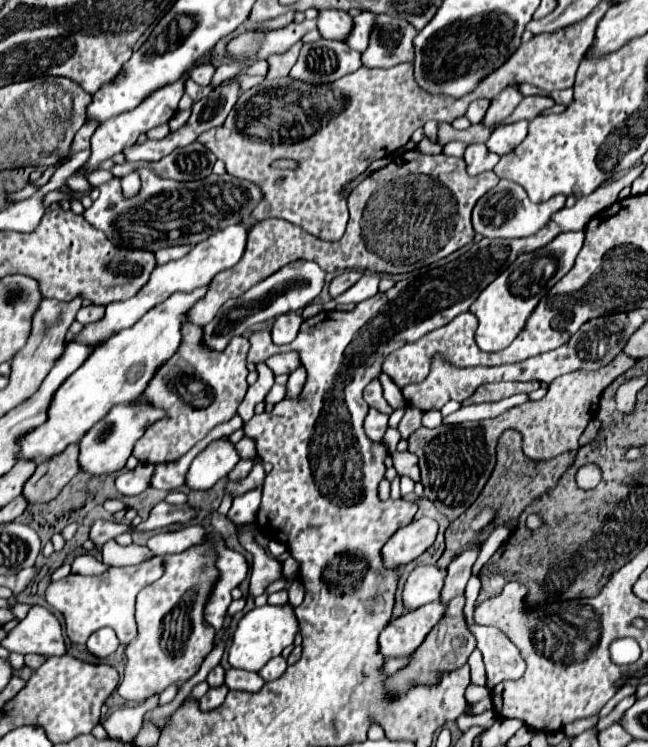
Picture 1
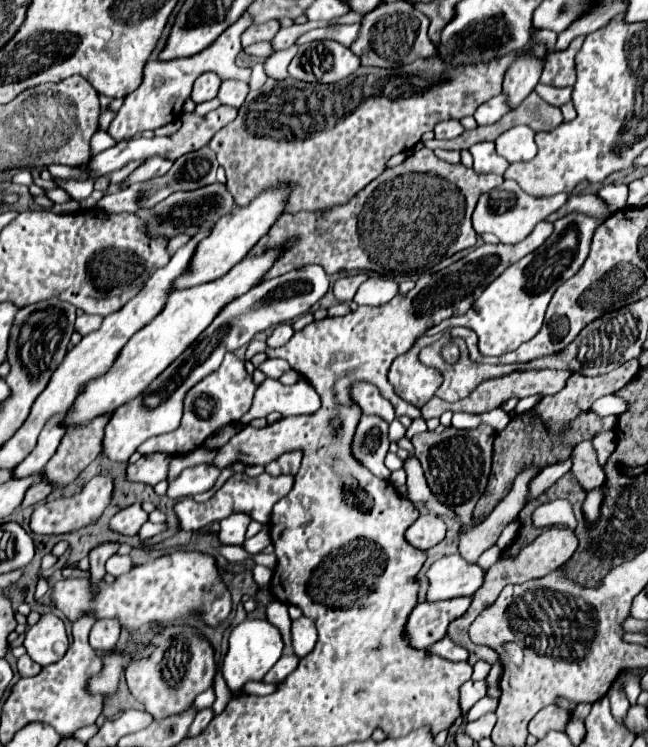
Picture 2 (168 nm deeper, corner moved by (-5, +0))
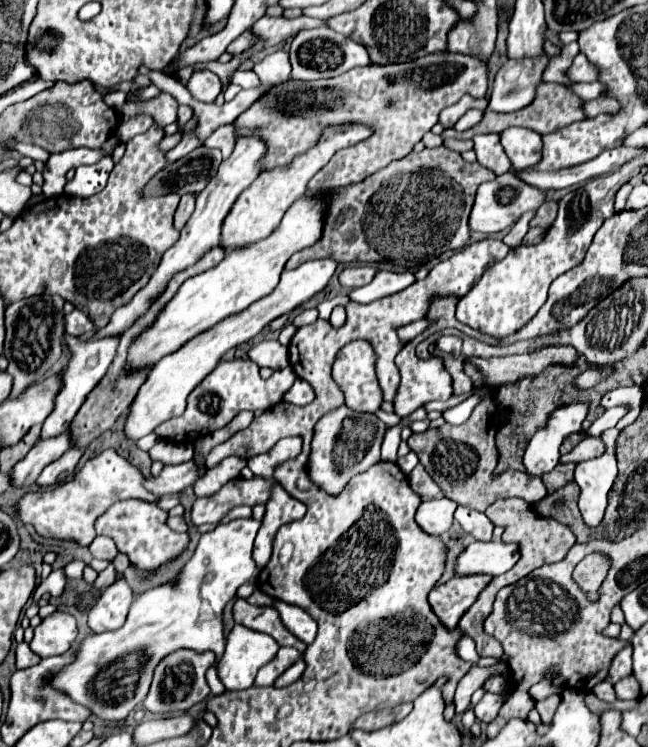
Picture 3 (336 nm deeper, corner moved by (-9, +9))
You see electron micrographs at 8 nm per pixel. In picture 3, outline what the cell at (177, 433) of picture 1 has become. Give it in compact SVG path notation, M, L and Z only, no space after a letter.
M242 359L220 361L218 367L190 393L184 415L164 421L162 425L158 425L154 429L154 433L160 439L172 439L172 441L180 441L180 443L190 441L194 435L210 433L212 429L220 429L220 427L228 425L244 409L248 409L248 411L272 409L274 405L278 405L282 401L284 393L290 389L294 379L296 379L296 373L292 367L274 371L274 375L270 379L262 379L260 367L254 365L254 361L242 361Z

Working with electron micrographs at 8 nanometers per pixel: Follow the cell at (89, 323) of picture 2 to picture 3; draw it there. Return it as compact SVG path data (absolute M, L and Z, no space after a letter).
M74 309L70 315L66 315L66 333L68 335L82 335L94 331L94 323L82 313L80 309Z

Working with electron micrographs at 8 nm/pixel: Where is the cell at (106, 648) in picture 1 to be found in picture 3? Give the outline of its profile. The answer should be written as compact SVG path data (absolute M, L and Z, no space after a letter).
M118 577L112 585L104 589L96 605L88 613L88 627L94 633L104 633L124 625L128 609L132 605L132 589L126 577Z

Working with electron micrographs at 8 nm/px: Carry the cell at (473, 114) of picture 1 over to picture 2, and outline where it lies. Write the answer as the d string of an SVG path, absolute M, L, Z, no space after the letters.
M500 94L500 96L492 98L490 102L482 104L482 106L474 112L474 120L476 120L478 124L494 124L494 122L498 122L506 112L510 112L510 104L508 104L506 96Z

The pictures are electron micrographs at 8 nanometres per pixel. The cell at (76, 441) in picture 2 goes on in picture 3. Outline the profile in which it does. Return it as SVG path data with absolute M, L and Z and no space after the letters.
M214 247L212 251L208 251L196 265L192 265L192 267L188 267L186 271L182 271L182 273L178 273L172 281L170 281L170 285L168 285L168 289L166 289L166 293L152 305L152 309L142 317L142 319L138 319L122 337L120 337L120 345L118 345L118 353L114 355L114 361L112 361L112 365L110 365L110 369L106 371L106 377L102 377L102 381L88 393L88 397L86 397L86 401L84 401L84 405L80 407L80 411L76 413L76 417L72 419L72 425L70 425L70 435L72 435L72 447L78 447L78 449L86 449L94 439L98 439L104 431L108 431L114 423L116 423L116 419L122 415L122 413L126 413L128 411L128 407L130 407L130 403L132 403L132 399L134 399L134 395L138 393L138 389L140 389L140 385L142 385L142 381L146 381L146 375L148 375L148 369L144 369L144 371L136 371L136 373L130 373L130 375L124 375L122 373L122 365L124 365L124 361L126 361L126 351L128 351L128 345L130 345L130 341L132 341L132 337L134 335L138 335L142 329L146 329L146 325L150 325L152 321L154 321L154 317L156 317L156 313L170 301L170 297L176 293L176 289L188 279L188 277L192 277L192 275L198 275L198 273L202 273L202 271L206 271L206 269L210 269L210 267L216 267L220 261L222 261L222 257L226 255L226 251L222 249L222 247Z

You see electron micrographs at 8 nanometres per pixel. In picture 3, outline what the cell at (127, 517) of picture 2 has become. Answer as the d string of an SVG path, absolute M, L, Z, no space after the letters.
M138 499L118 501L96 521L96 533L112 537L118 545L118 551L126 553L134 565L156 569L160 563L180 555L182 549L188 545L188 535L174 533L170 527L166 527L166 517L168 513L158 509L154 503Z

